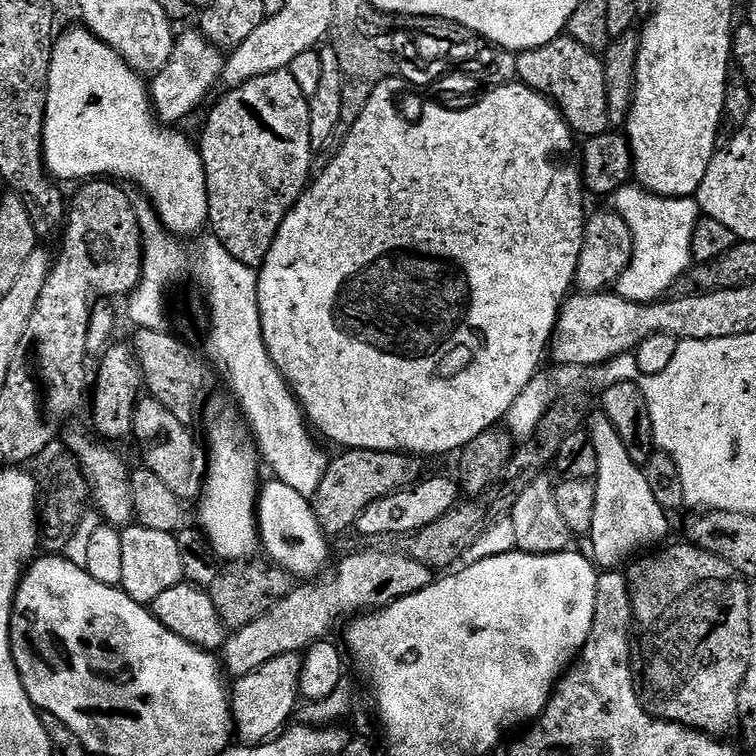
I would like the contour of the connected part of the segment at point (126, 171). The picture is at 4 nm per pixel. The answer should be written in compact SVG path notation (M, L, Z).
M83 26L55 37L44 119L44 167L57 181L84 182L89 178L115 178L120 182L129 180L129 185L148 196L160 215L160 221L173 236L195 237L201 231L199 228L208 224L206 170L199 147L176 131L180 130L162 126L154 113L145 77L126 64L113 48L106 46L106 42Z

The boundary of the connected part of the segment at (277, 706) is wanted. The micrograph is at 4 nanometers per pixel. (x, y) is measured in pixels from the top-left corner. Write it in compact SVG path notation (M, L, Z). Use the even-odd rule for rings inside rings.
M282 654L282 658L271 660L266 666L239 677L233 683L236 685L231 685L234 736L241 745L264 744L280 736L289 727L290 721L297 715L298 705L302 700L300 679L303 666L304 661L299 655Z

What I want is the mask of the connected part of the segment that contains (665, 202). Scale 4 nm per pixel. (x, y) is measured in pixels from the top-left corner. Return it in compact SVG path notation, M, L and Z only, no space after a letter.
M635 182L623 184L610 197L611 211L621 216L629 227L638 251L635 263L629 266L614 284L615 291L624 300L652 302L673 291L674 285L694 261L690 254L690 238L694 238L694 226L702 218L700 205L693 197L670 198L648 192Z

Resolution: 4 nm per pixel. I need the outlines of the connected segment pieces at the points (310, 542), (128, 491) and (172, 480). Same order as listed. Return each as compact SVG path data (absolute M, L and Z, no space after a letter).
M269 479L269 484L265 483L260 489L258 497L258 523L260 526L260 536L263 547L274 556L273 563L287 572L294 578L316 578L320 571L328 564L328 543L329 537L324 528L318 522L313 501L307 496L298 494L298 490L290 490L278 479Z
M69 423L63 429L62 440L64 436L64 444L68 447L65 449L79 462L80 469L84 472L91 499L94 501L95 511L101 517L104 515L108 519L105 521L111 527L121 530L129 527L136 520L136 506L130 479L130 467L128 468L127 462L118 453L111 452L108 448L100 448L101 441L91 431L88 433L80 424L71 424Z
M144 398L136 405L136 414L132 423L132 436L140 443L140 448L144 451L143 467L148 468L182 502L195 501L204 490L204 480L208 476L208 454L203 447L196 445L196 440L192 437L193 429L189 425L178 422L162 402L151 398Z

